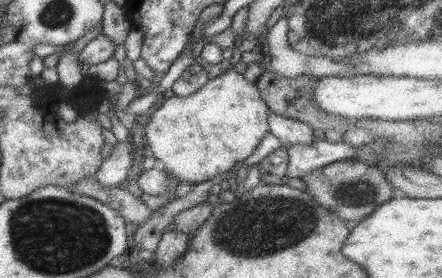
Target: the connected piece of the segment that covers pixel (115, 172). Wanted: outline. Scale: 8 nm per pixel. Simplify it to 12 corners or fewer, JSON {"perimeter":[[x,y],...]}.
{"perimeter":[[130,139],[116,143],[94,174],[105,188],[123,182],[132,165]]}

